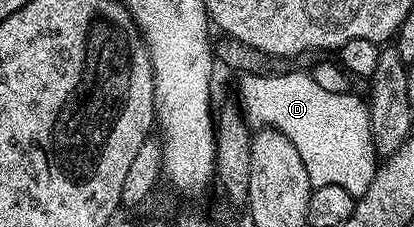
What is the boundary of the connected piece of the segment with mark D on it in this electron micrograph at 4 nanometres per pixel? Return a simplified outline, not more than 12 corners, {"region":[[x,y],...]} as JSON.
{"region":[[308,72],[242,76],[240,108],[299,151],[309,184],[362,197],[369,106]]}

